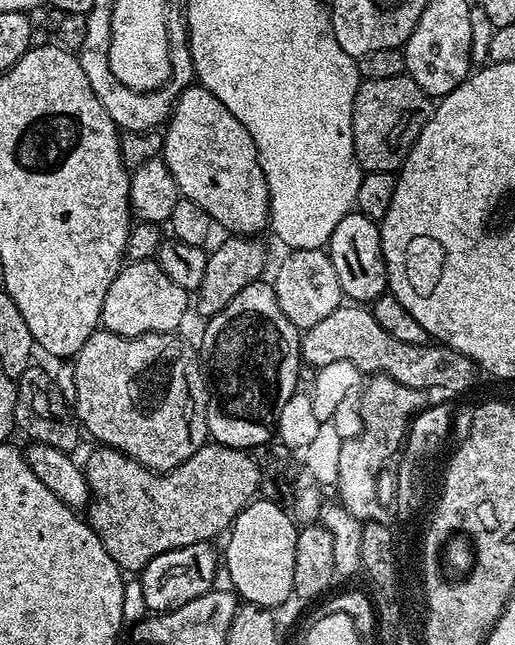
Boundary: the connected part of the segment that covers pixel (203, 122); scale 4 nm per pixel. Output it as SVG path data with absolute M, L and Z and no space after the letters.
M193 86L176 99L172 115L162 132L162 159L180 188L181 197L198 202L198 206L210 214L212 221L225 228L225 233L255 237L263 228L265 231L269 227L268 187L256 157L254 142L246 126L242 126L242 122L238 122L238 118L234 118L234 114L230 114L230 110L210 94L210 90Z

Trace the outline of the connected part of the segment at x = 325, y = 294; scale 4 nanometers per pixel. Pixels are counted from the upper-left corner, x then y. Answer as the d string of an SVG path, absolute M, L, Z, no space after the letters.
M292 250L288 257L276 268L274 287L278 306L282 306L282 314L290 318L295 328L307 330L318 326L322 318L334 314L334 310L341 307L342 293L338 286L338 273L334 270L334 262L330 262L327 251Z

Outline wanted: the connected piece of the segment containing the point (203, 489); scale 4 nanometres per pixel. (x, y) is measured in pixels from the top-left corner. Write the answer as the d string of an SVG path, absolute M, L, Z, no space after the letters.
M206 442L184 464L178 465L170 472L155 473L152 469L139 464L124 452L116 448L103 446L83 465L84 477L88 479L90 499L86 505L87 523L100 536L106 546L106 554L125 573L139 574L158 554L178 550L182 546L194 546L215 541L215 536L227 533L236 521L236 515L253 500L260 490L260 471L256 457L251 451L231 448L225 444Z

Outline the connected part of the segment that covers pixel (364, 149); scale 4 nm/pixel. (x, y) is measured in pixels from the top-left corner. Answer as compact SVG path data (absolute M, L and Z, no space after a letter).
M395 76L394 78L378 78L377 80L364 80L354 98L352 111L352 133L354 134L354 150L356 160L364 172L396 172L408 152L414 146L422 126L432 116L434 107L433 97L428 96L409 76Z

